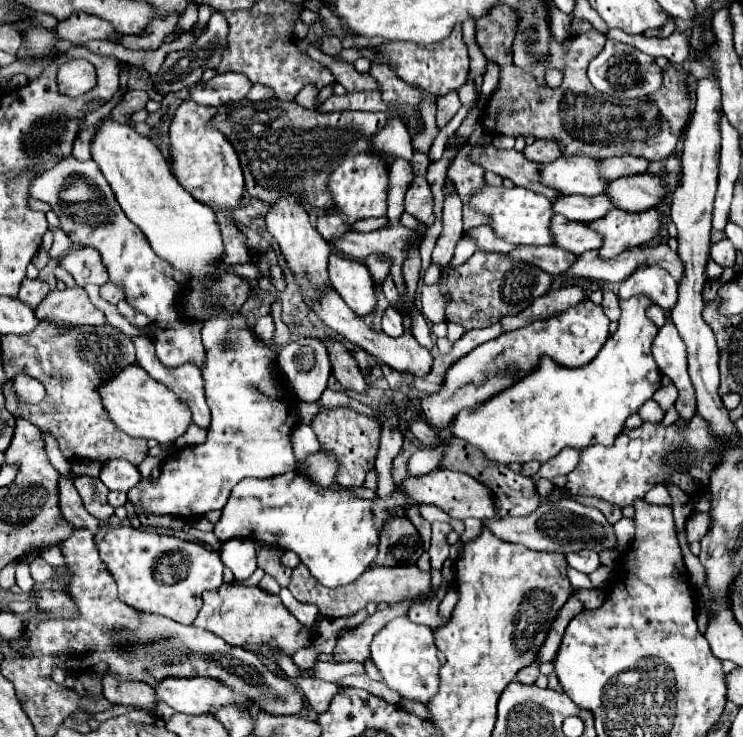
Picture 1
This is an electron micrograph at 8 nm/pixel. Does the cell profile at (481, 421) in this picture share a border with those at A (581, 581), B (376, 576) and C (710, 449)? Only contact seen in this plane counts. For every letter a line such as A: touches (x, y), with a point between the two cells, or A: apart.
A: apart
B: apart
C: touches (602, 444)

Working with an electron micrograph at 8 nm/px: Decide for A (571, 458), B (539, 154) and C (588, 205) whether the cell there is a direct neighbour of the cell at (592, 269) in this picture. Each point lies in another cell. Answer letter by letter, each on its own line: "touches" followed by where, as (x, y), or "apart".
A: apart
B: apart
C: apart

